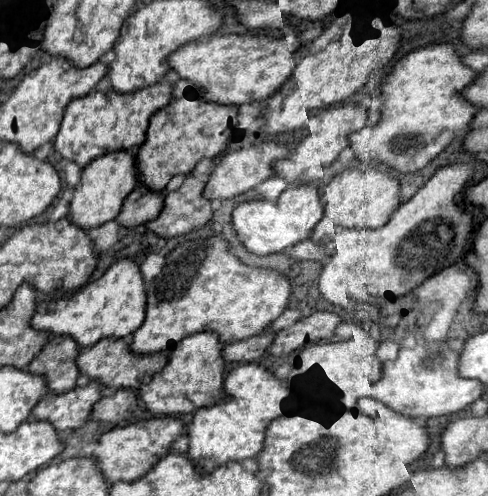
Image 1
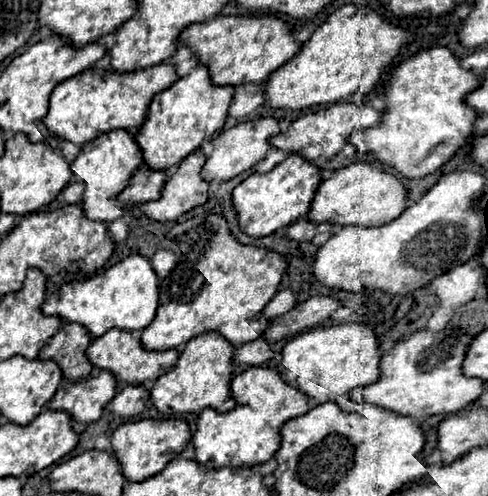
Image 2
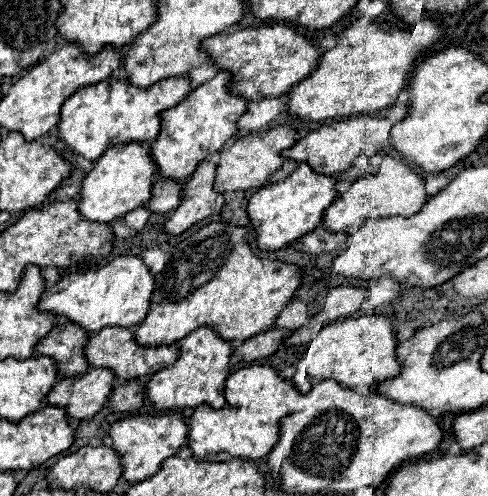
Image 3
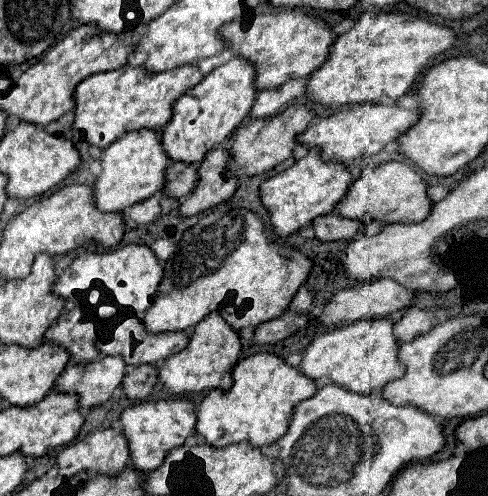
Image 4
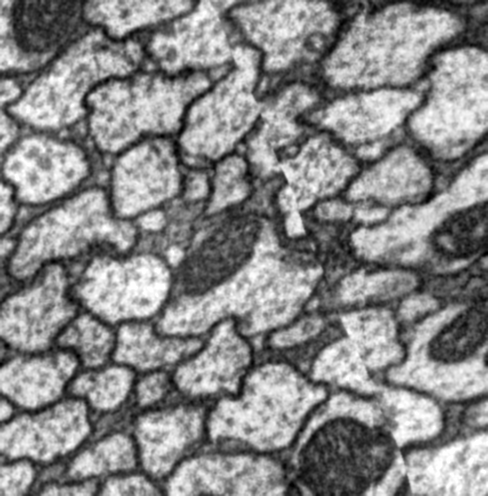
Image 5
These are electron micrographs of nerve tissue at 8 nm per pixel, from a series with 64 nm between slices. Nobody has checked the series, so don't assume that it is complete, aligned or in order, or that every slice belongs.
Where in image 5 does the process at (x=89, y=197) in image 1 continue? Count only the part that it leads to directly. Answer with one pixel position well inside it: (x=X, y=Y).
(x=144, y=177)

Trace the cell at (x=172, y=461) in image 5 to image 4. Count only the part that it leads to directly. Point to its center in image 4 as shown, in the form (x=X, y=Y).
(x=153, y=429)

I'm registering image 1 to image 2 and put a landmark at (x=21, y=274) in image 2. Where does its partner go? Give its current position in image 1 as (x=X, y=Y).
(x=18, y=284)

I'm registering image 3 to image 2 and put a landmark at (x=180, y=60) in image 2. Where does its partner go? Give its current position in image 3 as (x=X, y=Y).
(x=186, y=76)

